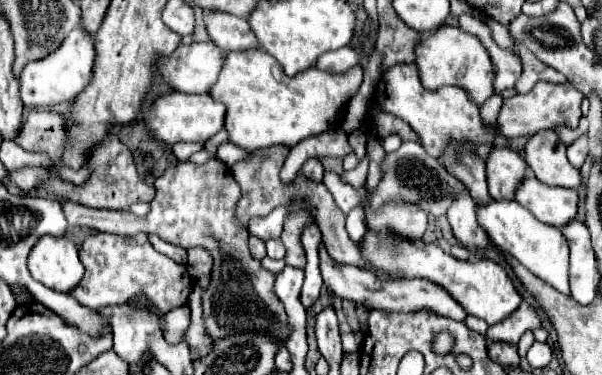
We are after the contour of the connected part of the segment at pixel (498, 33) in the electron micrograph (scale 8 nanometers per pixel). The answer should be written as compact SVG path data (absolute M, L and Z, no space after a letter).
M485 19L485 25L491 27L491 35L493 35L493 41L499 45L499 47L505 47L505 49L513 49L513 41L511 37L507 35L507 27L493 21L493 19Z

